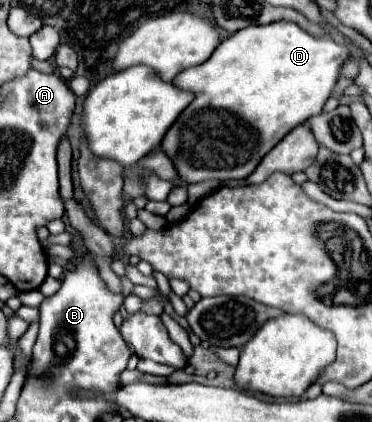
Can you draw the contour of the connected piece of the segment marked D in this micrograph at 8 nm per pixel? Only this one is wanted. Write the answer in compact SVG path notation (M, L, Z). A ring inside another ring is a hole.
M275 21L271 25L255 25L235 31L219 43L205 63L183 69L183 73L173 79L179 89L191 91L195 99L165 133L161 151L173 161L179 179L189 185L209 179L223 181L247 177L293 127L321 113L345 59L345 47L337 45L331 37L315 39L295 23Z

